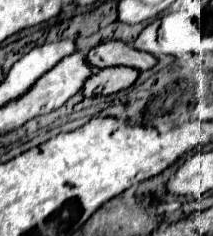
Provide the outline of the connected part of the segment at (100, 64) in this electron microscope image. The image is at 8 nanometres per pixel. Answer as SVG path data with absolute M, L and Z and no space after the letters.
M106 41L88 51L86 61L94 71L116 67L116 65L128 65L132 69L144 71L156 65L156 59L150 53L142 53L122 41Z

